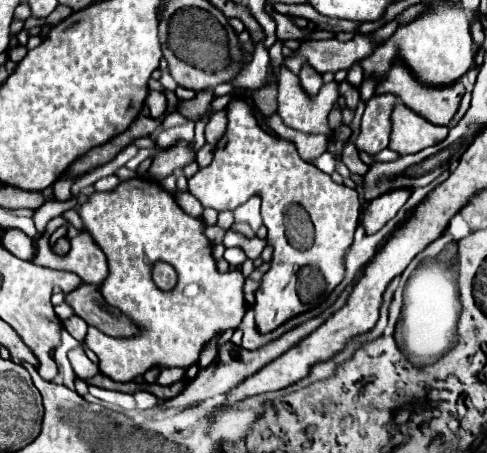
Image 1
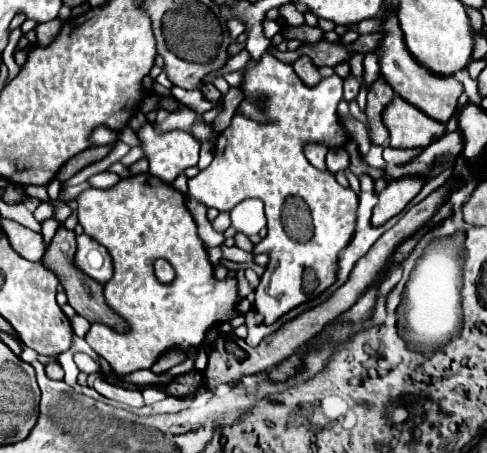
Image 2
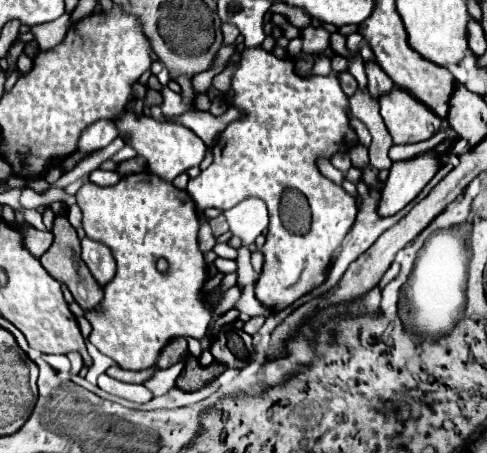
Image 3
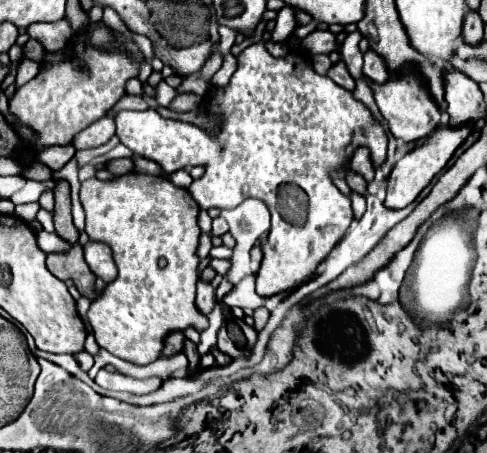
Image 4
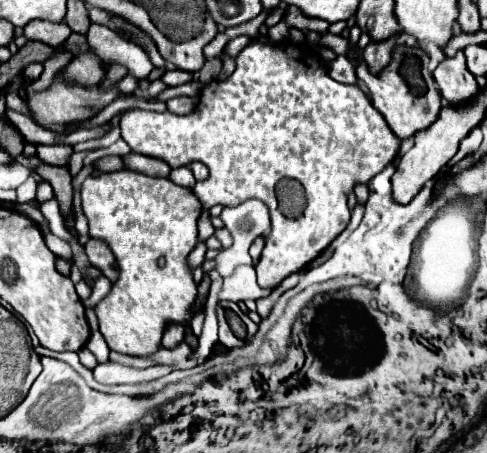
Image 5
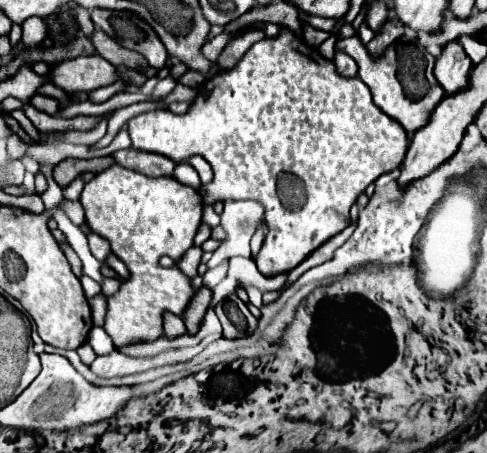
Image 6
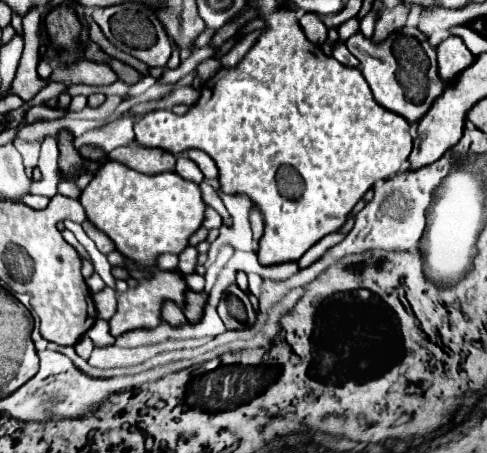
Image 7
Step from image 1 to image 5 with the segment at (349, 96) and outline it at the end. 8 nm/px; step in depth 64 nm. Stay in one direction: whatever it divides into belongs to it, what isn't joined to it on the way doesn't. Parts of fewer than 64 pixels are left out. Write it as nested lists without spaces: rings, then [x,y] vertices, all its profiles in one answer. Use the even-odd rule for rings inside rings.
[[[338,56],[338,58],[330,64],[328,74],[330,74],[336,82],[342,82],[342,84],[356,84],[354,64],[352,64],[346,56]]]

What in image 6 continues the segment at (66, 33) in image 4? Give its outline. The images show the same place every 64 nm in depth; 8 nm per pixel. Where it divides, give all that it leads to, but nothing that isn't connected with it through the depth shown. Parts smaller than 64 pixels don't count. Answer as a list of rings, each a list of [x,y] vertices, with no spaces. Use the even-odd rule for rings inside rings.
[[[28,18],[24,24],[22,24],[22,42],[26,48],[30,46],[38,46],[46,36],[48,36],[48,26],[44,20],[40,18]]]

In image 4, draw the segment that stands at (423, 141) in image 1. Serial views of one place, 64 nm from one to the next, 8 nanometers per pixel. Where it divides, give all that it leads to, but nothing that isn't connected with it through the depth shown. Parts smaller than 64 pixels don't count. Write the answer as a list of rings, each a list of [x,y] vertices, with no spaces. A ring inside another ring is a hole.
[[[406,72],[402,76],[392,76],[388,80],[388,84],[382,84],[382,86],[372,84],[370,80],[366,80],[366,82],[372,86],[376,104],[396,140],[404,140],[404,142],[424,140],[428,134],[432,134],[440,126],[440,110],[436,108],[436,102],[432,100],[432,96],[428,96],[424,84],[420,82],[420,78],[414,72]]]

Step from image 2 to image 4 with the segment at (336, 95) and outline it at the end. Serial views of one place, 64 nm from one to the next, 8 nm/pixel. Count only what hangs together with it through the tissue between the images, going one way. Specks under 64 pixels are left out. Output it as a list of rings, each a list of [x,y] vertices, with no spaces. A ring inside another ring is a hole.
[[[254,44],[254,46],[246,48],[246,50],[238,56],[238,70],[232,74],[230,84],[228,84],[226,88],[214,88],[212,94],[210,94],[208,112],[210,112],[214,118],[218,118],[218,120],[224,122],[224,124],[222,124],[222,130],[220,130],[220,134],[218,134],[216,138],[210,138],[206,132],[202,132],[200,128],[196,128],[196,126],[192,126],[192,124],[182,124],[182,122],[178,122],[178,124],[182,126],[182,132],[178,130],[178,134],[176,134],[176,132],[172,134],[172,130],[166,134],[166,128],[168,128],[168,126],[160,124],[160,128],[162,128],[162,130],[160,130],[160,140],[154,142],[154,148],[148,148],[148,150],[142,148],[142,152],[140,152],[138,142],[132,142],[132,144],[134,144],[132,148],[136,150],[136,154],[142,154],[142,158],[148,158],[148,160],[156,162],[156,164],[162,168],[162,172],[164,172],[162,176],[166,176],[166,178],[168,178],[172,172],[182,170],[182,168],[206,166],[204,176],[198,178],[198,180],[194,180],[194,182],[190,184],[190,188],[188,188],[188,192],[192,192],[192,198],[198,202],[198,206],[200,206],[202,210],[208,210],[208,208],[220,208],[220,210],[224,210],[224,208],[236,208],[236,204],[242,202],[242,200],[246,200],[246,198],[258,198],[258,200],[262,200],[262,202],[270,208],[270,214],[272,214],[272,228],[270,228],[270,234],[268,234],[268,242],[262,246],[264,260],[262,260],[262,266],[260,266],[258,276],[256,276],[256,292],[258,292],[260,296],[264,296],[264,298],[270,298],[270,296],[276,296],[276,294],[288,294],[288,292],[294,292],[294,290],[296,290],[296,288],[298,288],[306,278],[314,276],[316,270],[318,270],[318,266],[326,260],[326,256],[330,254],[330,250],[336,246],[336,242],[344,236],[344,232],[346,232],[348,226],[352,224],[352,220],[354,220],[354,212],[352,212],[350,198],[346,198],[346,196],[344,196],[344,194],[334,186],[334,182],[330,180],[330,174],[328,174],[328,172],[330,172],[332,168],[342,168],[344,164],[348,164],[350,158],[352,158],[352,154],[354,154],[354,150],[360,148],[360,146],[370,148],[370,156],[372,156],[374,166],[378,166],[378,164],[386,158],[386,134],[384,134],[382,126],[380,126],[378,122],[372,120],[370,112],[368,112],[368,110],[366,110],[358,100],[354,100],[352,92],[344,90],[342,86],[338,86],[338,84],[336,84],[334,80],[330,80],[328,76],[320,76],[320,74],[316,74],[316,72],[312,70],[312,64],[306,64],[306,70],[302,70],[302,68],[300,68],[302,62],[304,62],[304,56],[302,56],[300,52],[290,52],[290,54],[284,56],[284,58],[274,58],[266,48],[262,48],[260,44]],[[280,184],[296,184],[296,186],[300,186],[300,188],[308,194],[308,198],[310,198],[310,208],[308,208],[308,220],[306,220],[304,226],[292,226],[292,224],[286,224],[286,222],[280,218],[280,214],[278,214],[278,210],[276,210],[276,196],[278,196],[278,188],[280,188]]]

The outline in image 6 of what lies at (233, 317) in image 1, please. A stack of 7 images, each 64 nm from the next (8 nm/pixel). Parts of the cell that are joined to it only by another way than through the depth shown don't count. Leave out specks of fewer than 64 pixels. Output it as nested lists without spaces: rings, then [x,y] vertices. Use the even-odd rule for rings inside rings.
[[[114,164],[84,184],[80,204],[86,212],[90,230],[110,242],[112,252],[130,272],[130,278],[120,284],[118,292],[106,298],[106,334],[112,338],[114,348],[154,342],[162,336],[164,312],[182,316],[194,296],[194,286],[178,268],[178,260],[194,244],[196,230],[202,222],[204,204],[200,194],[172,176],[148,178]],[[162,256],[170,256],[174,264],[170,268],[160,268],[158,260]]]

